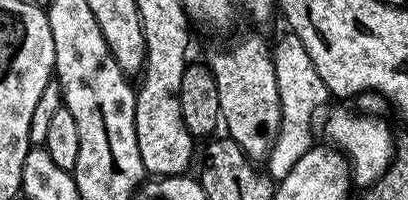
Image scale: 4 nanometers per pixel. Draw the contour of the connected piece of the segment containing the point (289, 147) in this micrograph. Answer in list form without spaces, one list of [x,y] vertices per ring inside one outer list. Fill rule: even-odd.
[[[292,32],[284,33],[279,42],[272,49],[275,77],[277,78],[278,101],[281,102],[281,122],[279,132],[271,151],[267,155],[267,174],[274,181],[280,181],[289,174],[297,159],[307,153],[313,147],[313,140],[307,136],[301,136],[301,124],[309,123],[317,108],[323,107],[331,100],[331,95],[325,82],[313,66],[313,60],[308,51],[301,44],[299,37]]]

